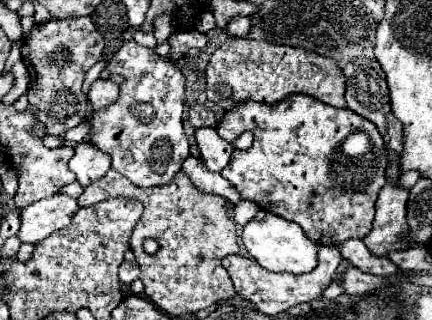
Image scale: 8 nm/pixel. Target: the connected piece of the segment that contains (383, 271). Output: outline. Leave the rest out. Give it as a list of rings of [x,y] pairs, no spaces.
[[[346,240],[338,248],[340,248],[344,260],[348,260],[352,266],[356,266],[356,268],[360,268],[364,272],[378,274],[378,276],[384,276],[384,278],[402,274],[388,258],[372,256],[362,240]]]

